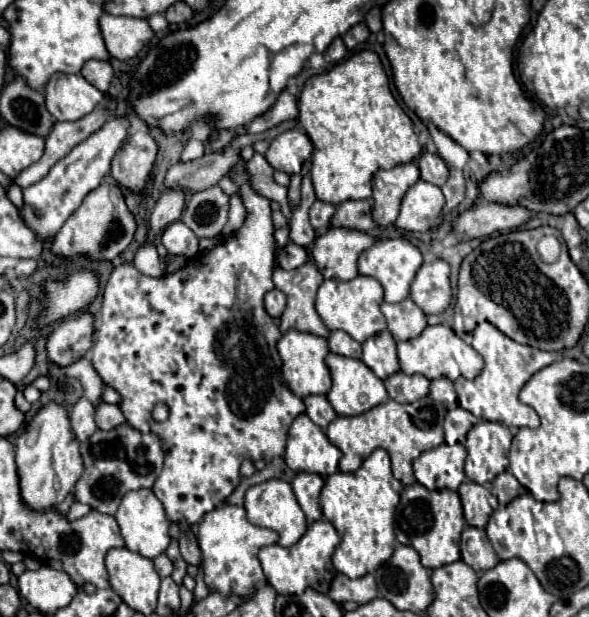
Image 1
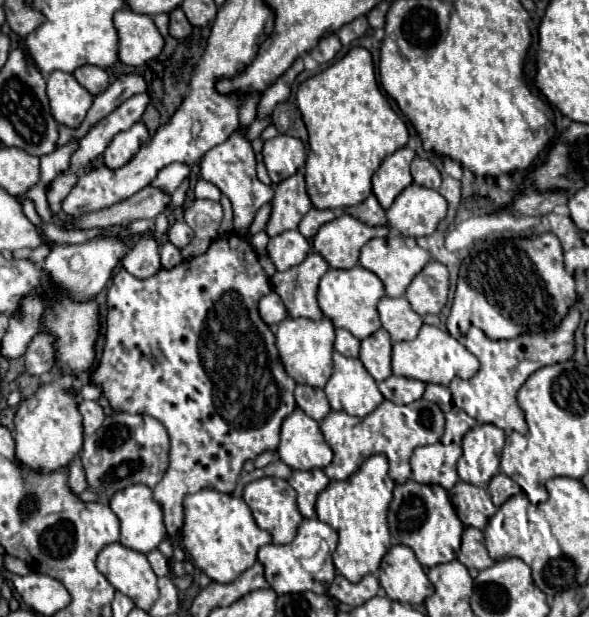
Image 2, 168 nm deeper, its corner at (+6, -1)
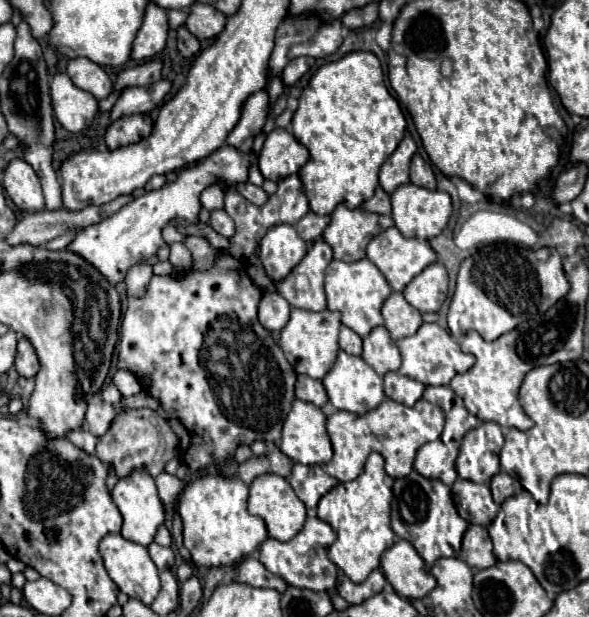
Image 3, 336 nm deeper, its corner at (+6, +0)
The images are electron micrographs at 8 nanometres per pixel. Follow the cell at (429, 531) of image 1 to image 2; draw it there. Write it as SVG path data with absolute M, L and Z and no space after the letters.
M414 479L396 485L394 499L388 511L388 523L394 541L400 545L408 545L424 567L448 563L456 559L456 553L460 551L460 537L464 525L458 519L446 489L438 485L420 485Z

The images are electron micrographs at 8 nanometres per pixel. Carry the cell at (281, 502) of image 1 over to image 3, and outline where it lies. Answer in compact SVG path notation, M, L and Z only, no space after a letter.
M264 474L264 476L254 478L254 482L250 484L248 510L266 522L268 534L272 538L282 540L282 542L294 538L294 534L298 534L302 530L304 520L306 520L306 506L302 506L302 500L294 494L288 480L282 476L276 476L276 474Z

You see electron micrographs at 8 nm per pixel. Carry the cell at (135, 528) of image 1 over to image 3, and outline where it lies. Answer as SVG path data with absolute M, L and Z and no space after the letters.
M134 470L134 474L130 474L130 478L120 478L116 482L116 486L112 488L112 500L116 502L116 506L124 518L122 536L126 540L148 546L154 540L158 526L164 522L164 506L162 506L162 500L158 498L154 478L150 478L150 474L146 474L146 470Z

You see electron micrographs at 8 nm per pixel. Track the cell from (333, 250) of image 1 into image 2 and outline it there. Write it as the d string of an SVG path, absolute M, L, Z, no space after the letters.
M344 213L322 225L312 245L332 269L352 269L358 263L362 245L374 237L386 235L388 227L368 227L366 223Z

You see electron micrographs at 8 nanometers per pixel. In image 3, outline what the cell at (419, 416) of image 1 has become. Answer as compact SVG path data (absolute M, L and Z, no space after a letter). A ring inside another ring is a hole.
M384 400L378 408L366 414L352 414L352 412L336 412L328 418L328 436L332 440L334 456L326 464L326 472L340 482L354 480L362 468L370 452L380 452L386 460L386 472L392 478L408 476L412 472L416 450L430 442L438 440L444 428L444 412L440 406L434 406L426 400L418 400L416 406L402 406L394 400ZM384 428L384 430L382 430Z

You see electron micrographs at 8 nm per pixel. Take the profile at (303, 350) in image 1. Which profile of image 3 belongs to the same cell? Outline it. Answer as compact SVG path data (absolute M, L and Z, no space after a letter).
M292 310L288 324L282 328L280 348L286 354L286 360L292 364L296 374L308 374L310 378L324 378L326 372L334 366L338 356L338 330L340 314L332 310L312 312L312 310Z

